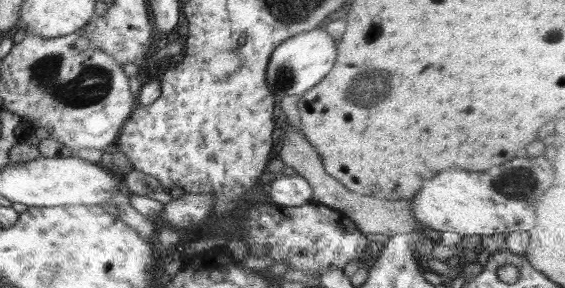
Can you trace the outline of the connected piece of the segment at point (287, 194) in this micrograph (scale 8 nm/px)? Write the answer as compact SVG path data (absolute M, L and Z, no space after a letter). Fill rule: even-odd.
M300 174L285 175L273 179L270 197L275 204L284 207L298 207L313 199L313 191Z

